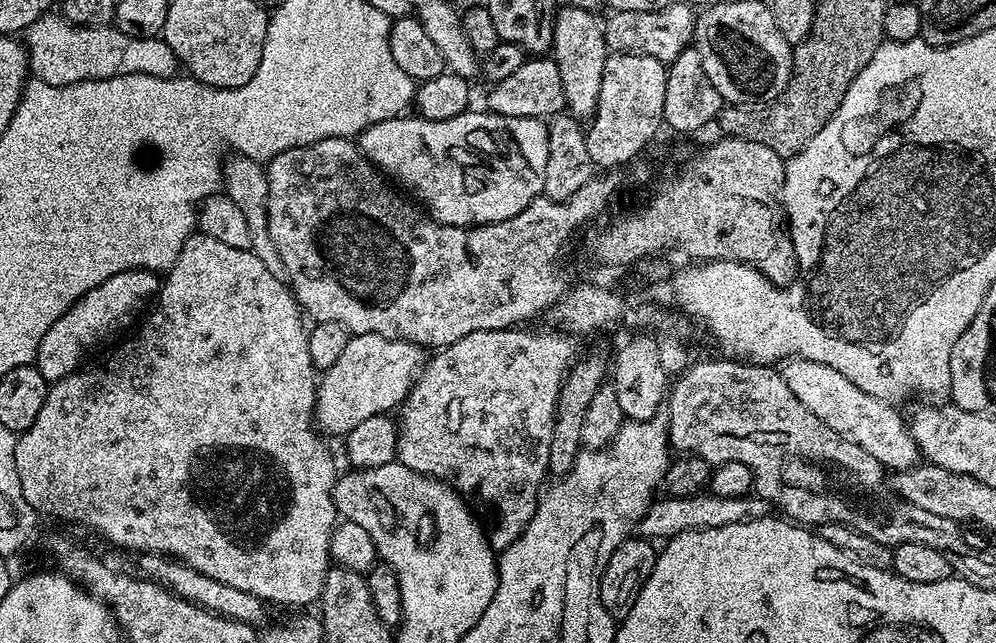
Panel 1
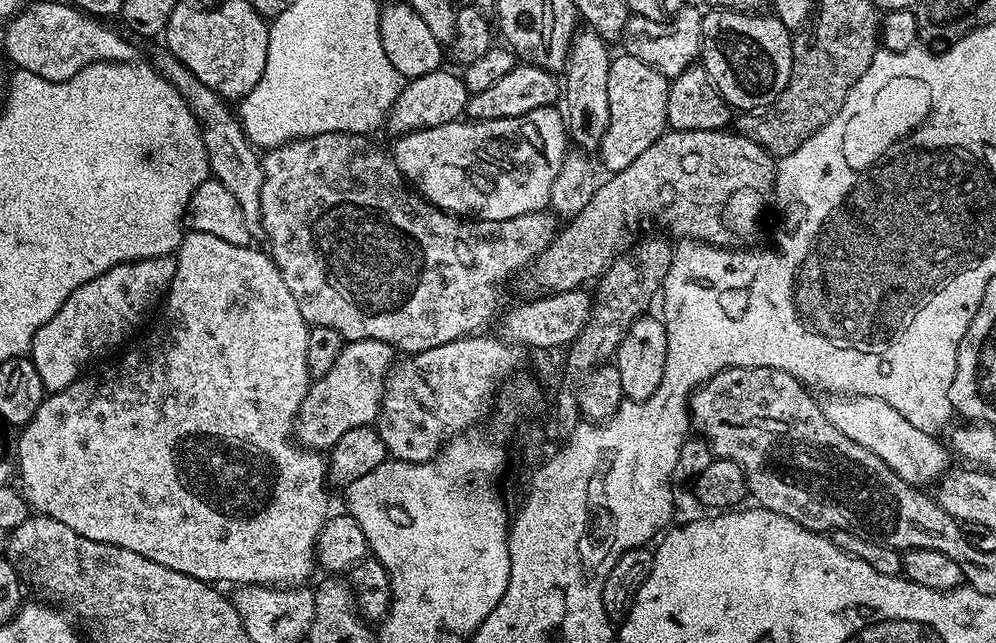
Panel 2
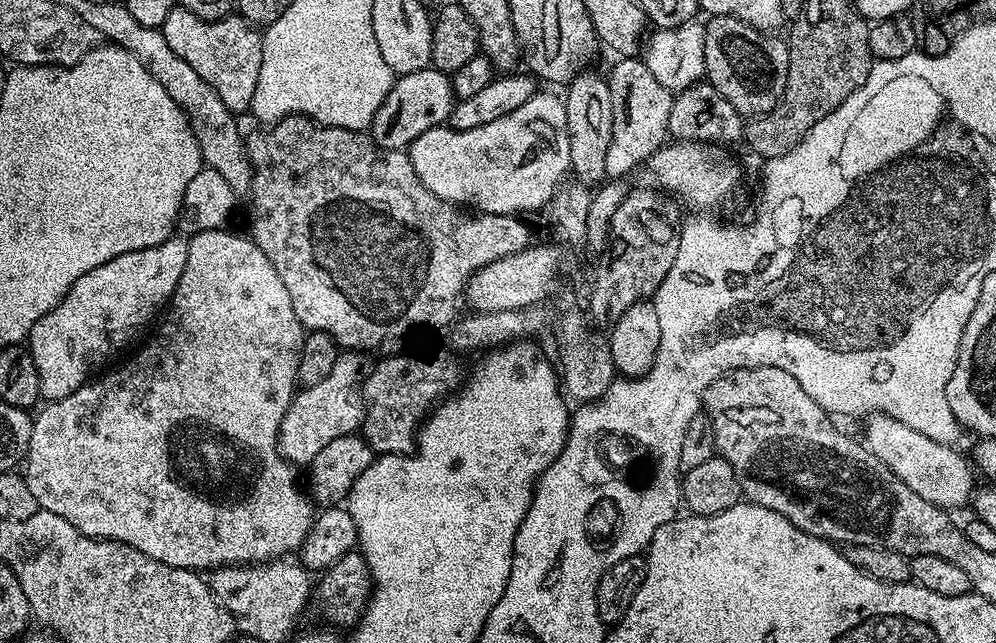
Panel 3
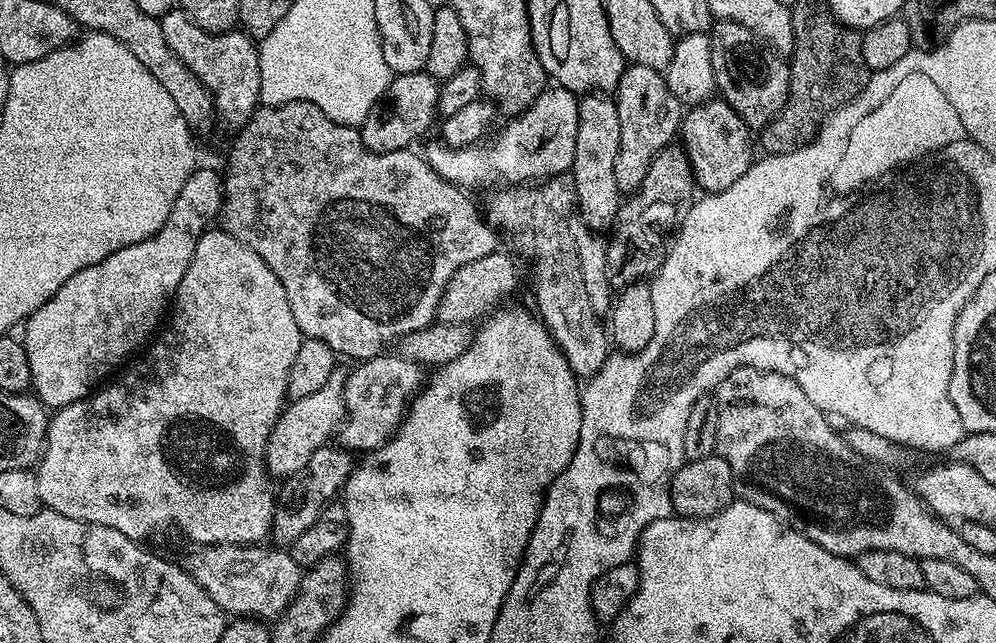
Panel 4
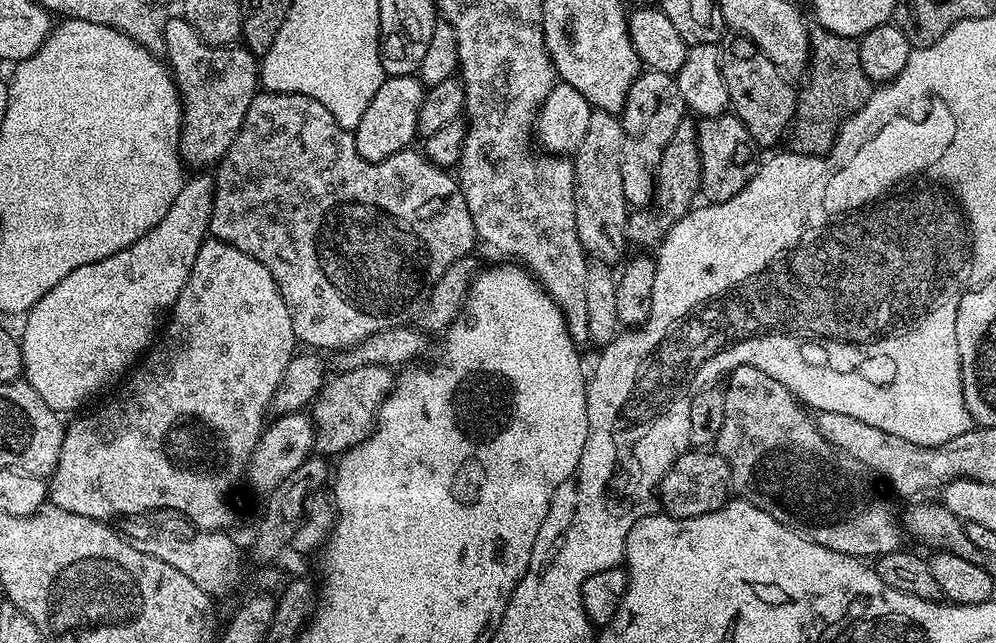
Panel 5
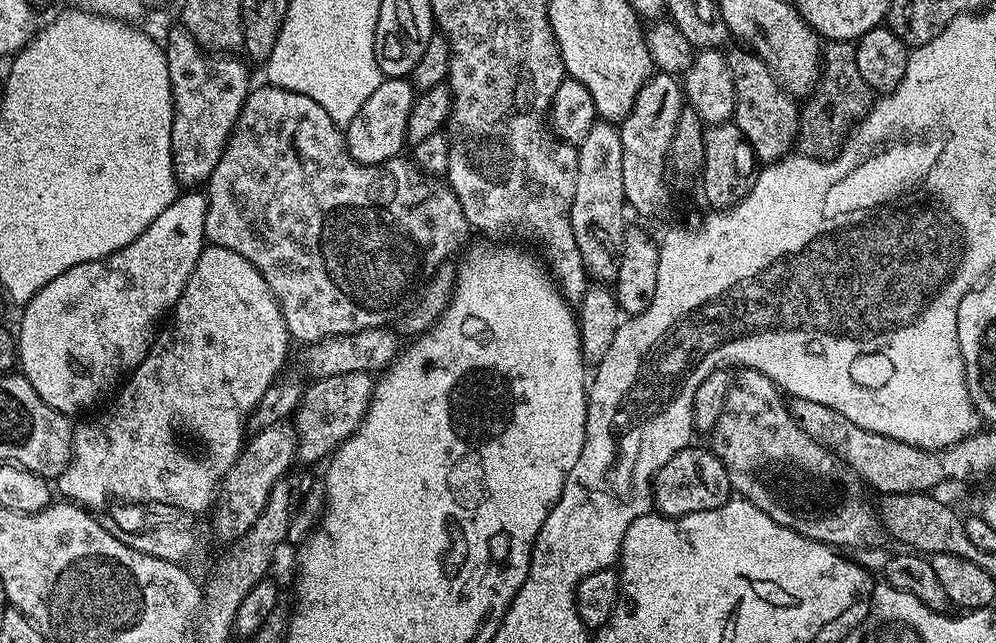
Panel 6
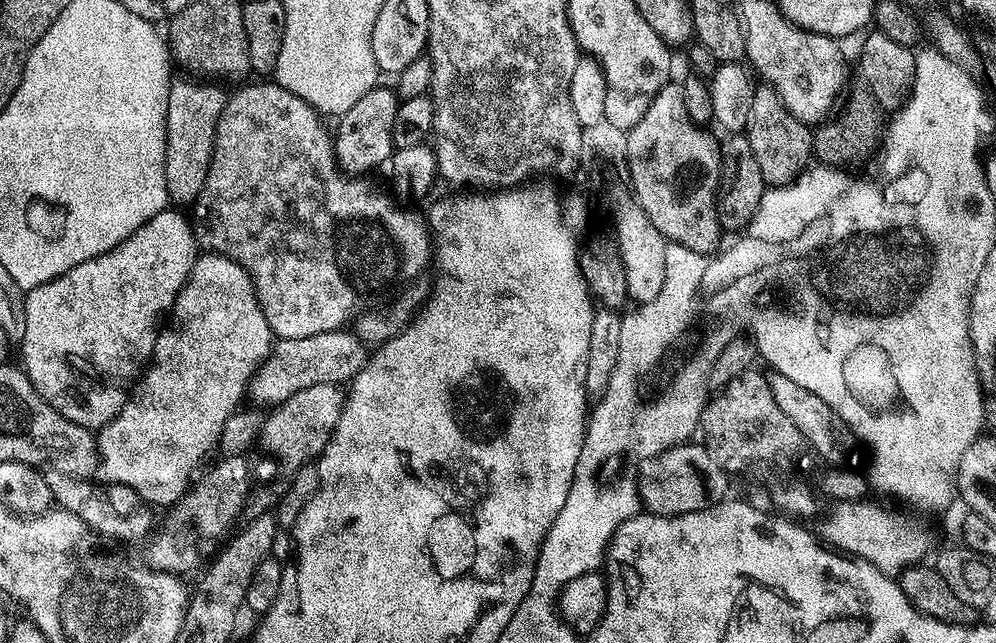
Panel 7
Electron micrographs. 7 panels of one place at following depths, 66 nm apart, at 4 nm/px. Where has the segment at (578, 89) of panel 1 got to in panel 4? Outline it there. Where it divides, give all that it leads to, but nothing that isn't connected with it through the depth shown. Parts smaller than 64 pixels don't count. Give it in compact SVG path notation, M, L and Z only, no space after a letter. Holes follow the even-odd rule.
M593 92L579 97L578 138L574 142L574 162L570 175L574 185L574 200L578 205L579 219L587 228L600 234L611 229L616 211L622 203L622 193L614 178L614 162L620 145L620 123L616 101L611 95Z

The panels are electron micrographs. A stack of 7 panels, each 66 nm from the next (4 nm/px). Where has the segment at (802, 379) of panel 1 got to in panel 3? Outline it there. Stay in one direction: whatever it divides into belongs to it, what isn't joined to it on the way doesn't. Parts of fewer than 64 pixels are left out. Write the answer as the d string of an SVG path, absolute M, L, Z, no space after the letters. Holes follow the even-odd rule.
M872 414L867 417L867 420L868 425L864 428L864 436L862 435L864 447L870 450L870 454L877 456L883 464L890 466L892 473L898 478L902 478L902 482L906 482L906 486L910 486L910 490L914 490L914 494L918 498L926 498L926 502L945 510L960 508L971 501L974 495L974 483L972 484L974 468L971 463L968 465L964 461L962 453L955 452L957 449L953 445L934 442L934 438L926 438L926 434L918 434L918 430L910 430L910 426L889 416Z

